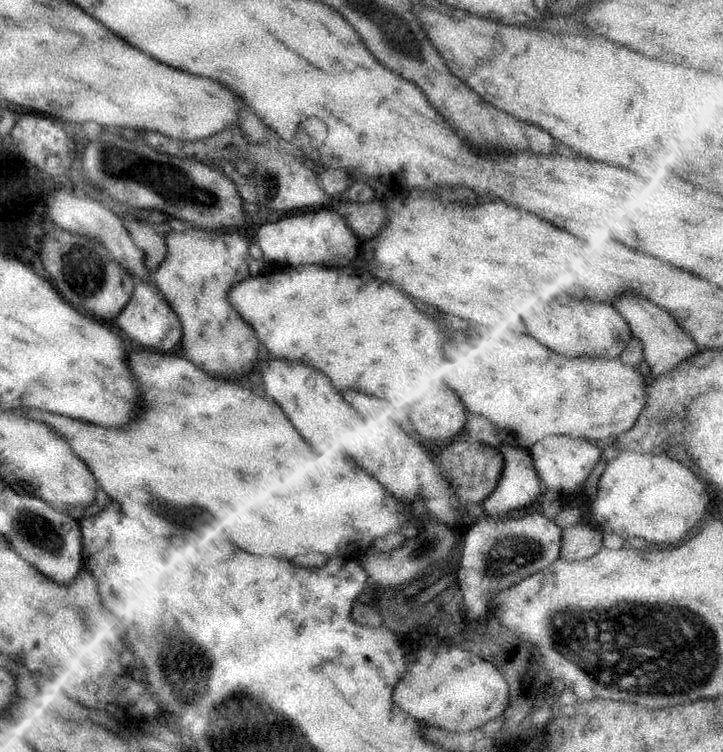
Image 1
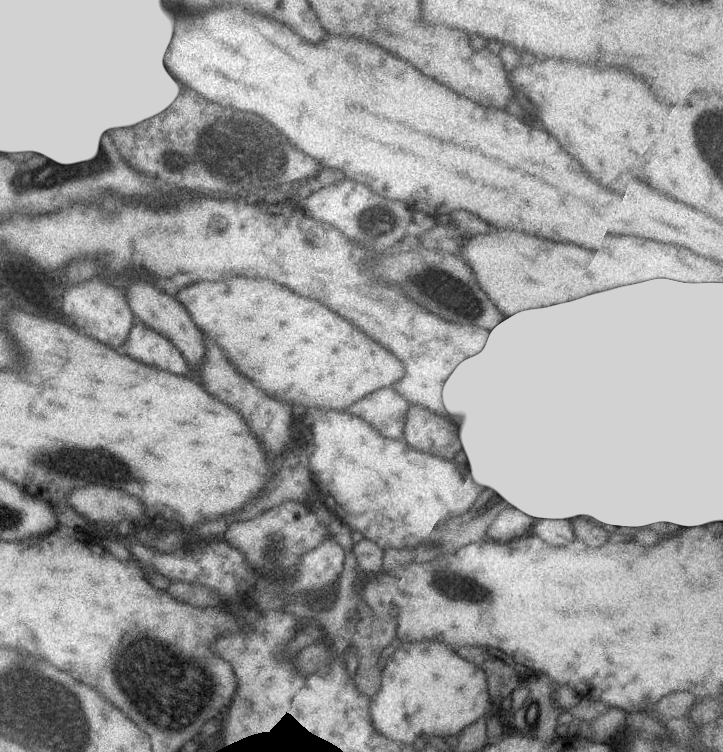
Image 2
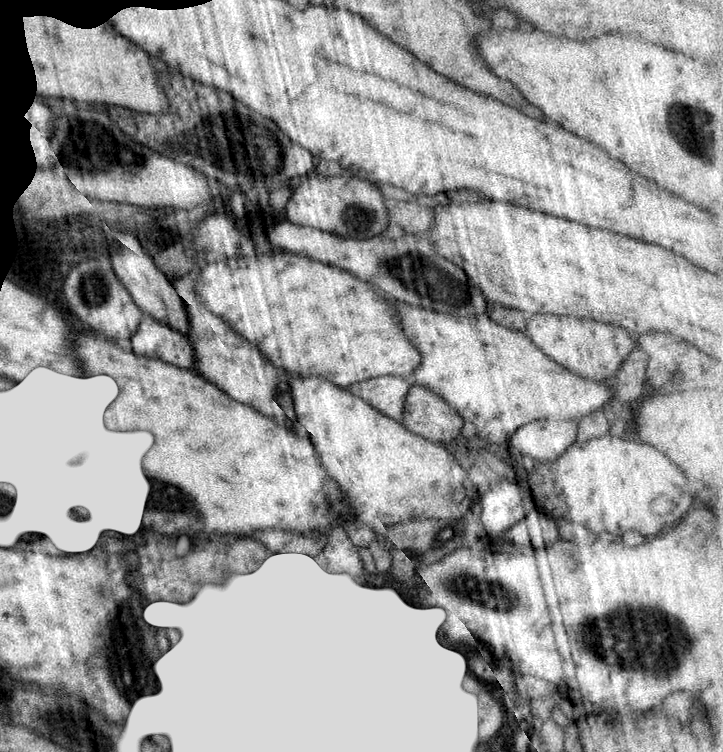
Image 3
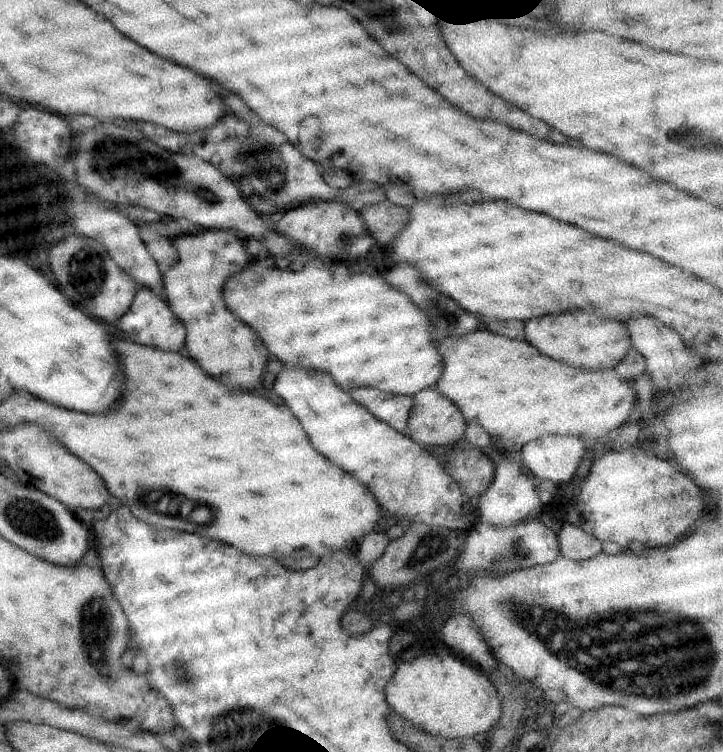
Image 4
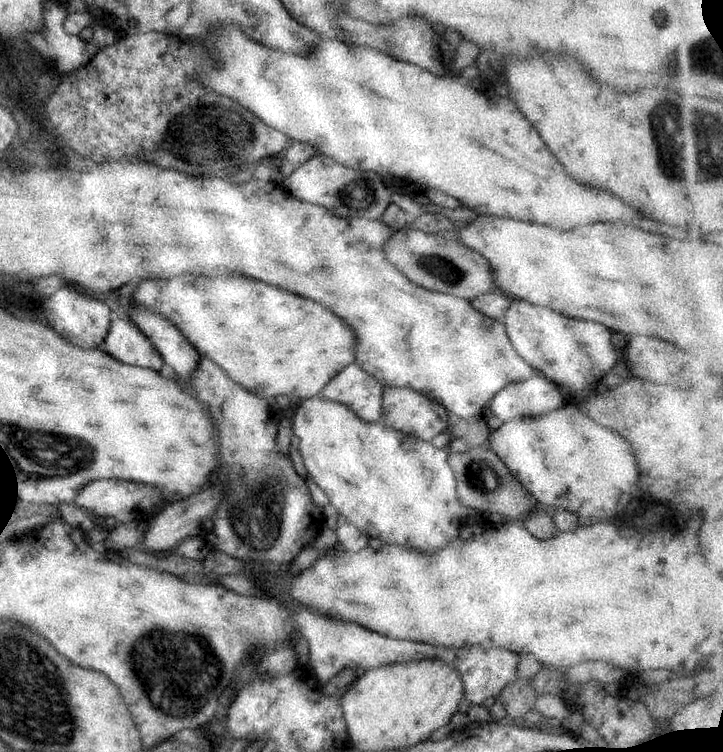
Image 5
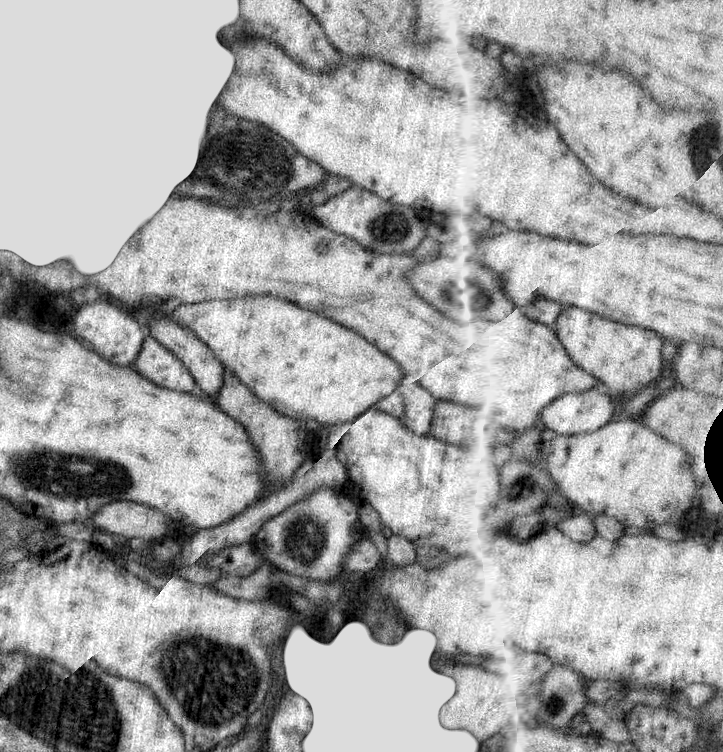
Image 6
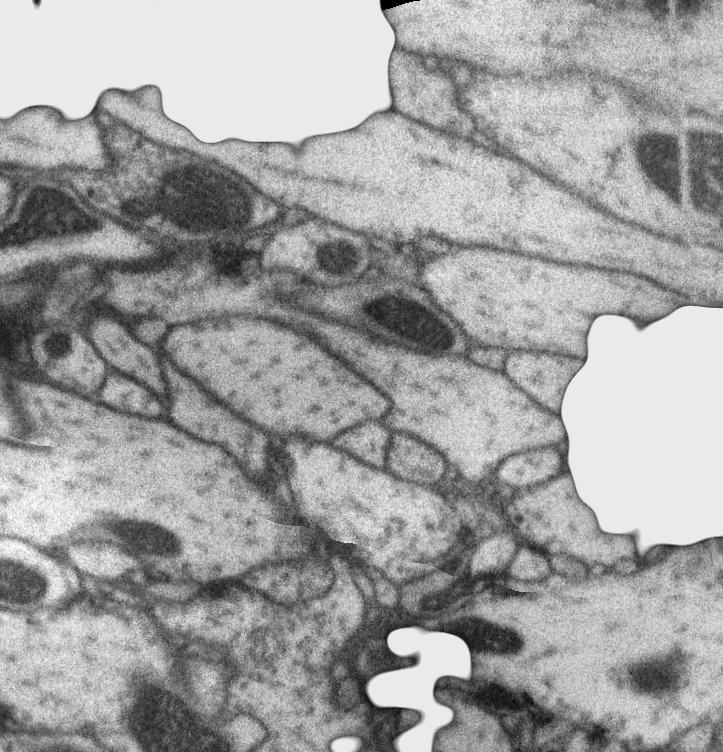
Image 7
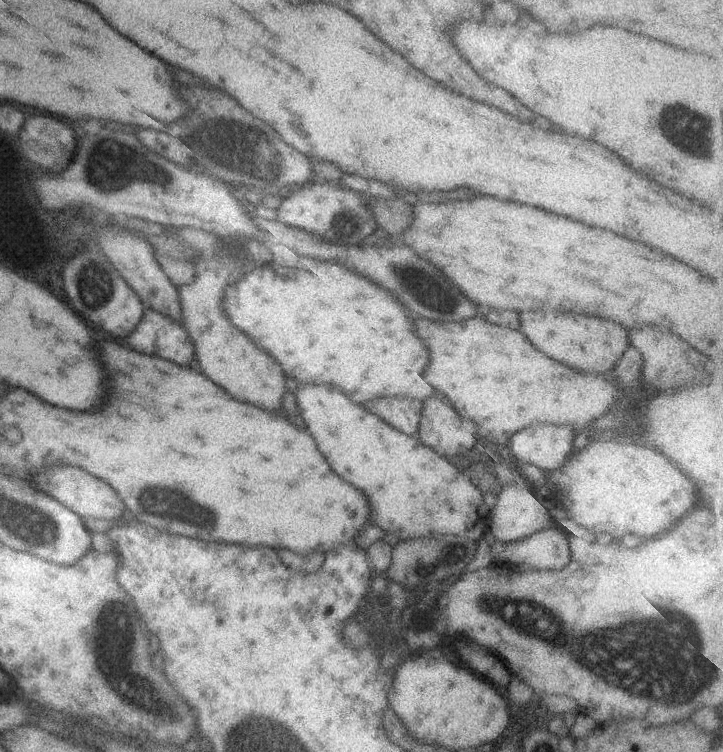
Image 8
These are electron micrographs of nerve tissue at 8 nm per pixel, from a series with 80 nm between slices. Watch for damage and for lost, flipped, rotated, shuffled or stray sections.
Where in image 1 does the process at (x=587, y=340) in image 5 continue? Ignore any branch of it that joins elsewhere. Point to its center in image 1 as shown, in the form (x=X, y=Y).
(x=579, y=328)

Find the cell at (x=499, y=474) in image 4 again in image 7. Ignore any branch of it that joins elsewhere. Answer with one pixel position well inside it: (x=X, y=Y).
(x=493, y=554)

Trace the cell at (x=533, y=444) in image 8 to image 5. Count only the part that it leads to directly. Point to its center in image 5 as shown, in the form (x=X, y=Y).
(x=535, y=396)

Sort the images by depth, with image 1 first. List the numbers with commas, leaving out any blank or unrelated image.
1, 4, 8, 3, 7, 2, 6, 5

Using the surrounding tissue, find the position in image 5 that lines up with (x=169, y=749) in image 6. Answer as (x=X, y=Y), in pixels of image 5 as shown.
(x=131, y=743)

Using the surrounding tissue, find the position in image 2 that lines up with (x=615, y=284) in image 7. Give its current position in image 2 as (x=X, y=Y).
(x=656, y=253)

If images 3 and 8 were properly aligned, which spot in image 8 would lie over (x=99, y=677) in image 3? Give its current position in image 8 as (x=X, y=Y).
(x=102, y=677)

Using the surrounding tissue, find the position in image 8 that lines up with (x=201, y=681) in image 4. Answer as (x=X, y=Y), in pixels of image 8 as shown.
(x=210, y=689)

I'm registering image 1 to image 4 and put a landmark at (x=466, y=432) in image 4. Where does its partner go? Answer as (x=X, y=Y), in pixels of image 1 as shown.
(x=472, y=427)

